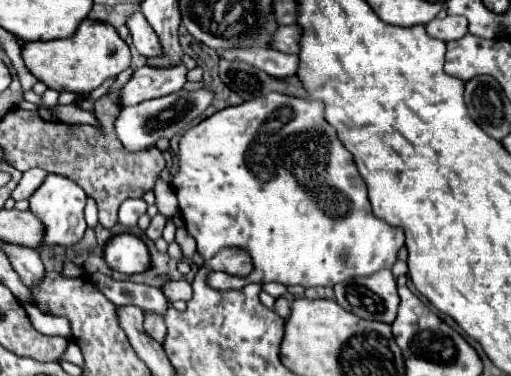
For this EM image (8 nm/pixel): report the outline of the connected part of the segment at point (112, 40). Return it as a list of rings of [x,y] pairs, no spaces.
[[[85,18],[71,38],[25,42],[21,46],[21,58],[27,70],[49,88],[57,92],[69,90],[83,96],[95,90],[105,78],[117,76],[123,70],[127,70],[131,54],[129,54],[129,46],[119,38],[117,30],[111,24]]]

